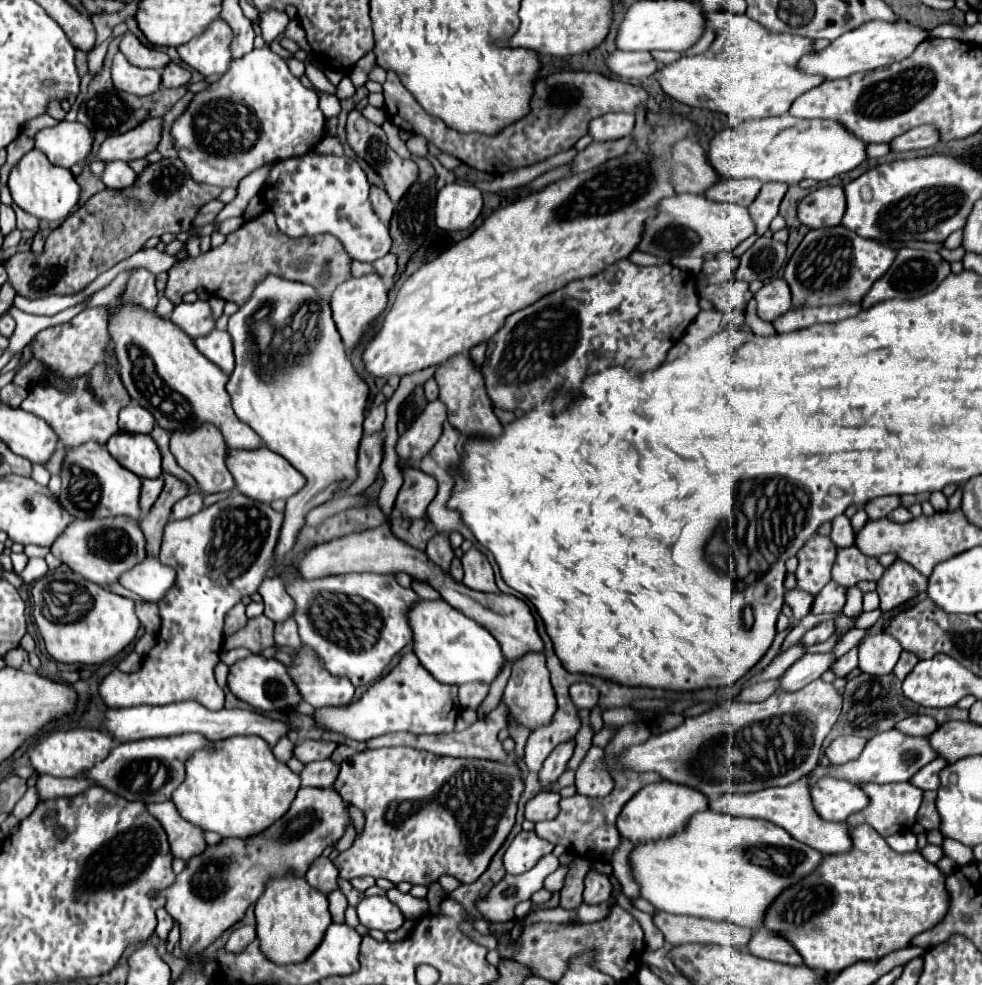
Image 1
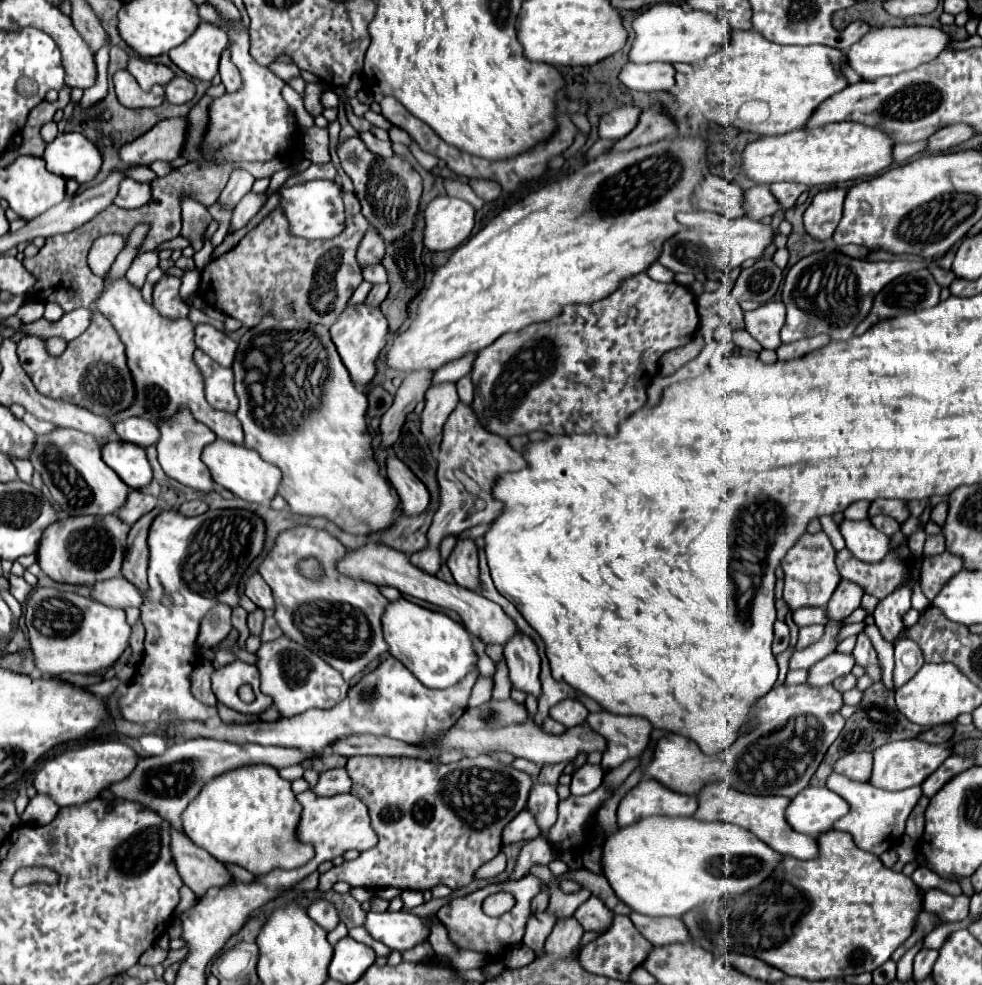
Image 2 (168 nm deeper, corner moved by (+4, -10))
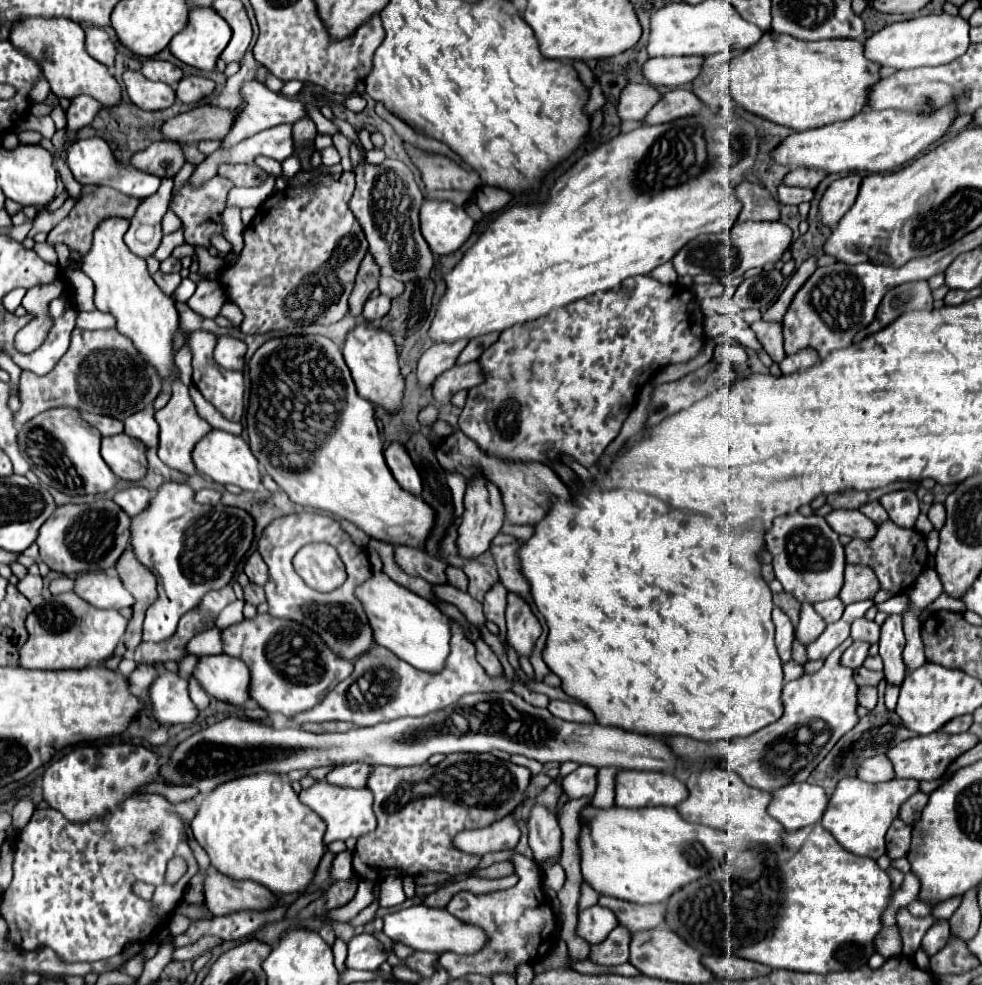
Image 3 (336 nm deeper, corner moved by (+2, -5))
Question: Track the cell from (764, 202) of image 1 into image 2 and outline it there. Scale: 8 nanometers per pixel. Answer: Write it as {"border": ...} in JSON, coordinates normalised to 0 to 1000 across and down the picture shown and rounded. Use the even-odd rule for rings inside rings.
{"border":[[[798,184],[798,186],[786,186],[784,188],[784,194],[790,198],[790,202],[794,202],[794,208],[798,212],[804,212],[809,210],[811,202],[823,194],[821,188],[815,188],[815,186],[804,186],[804,184]]]}

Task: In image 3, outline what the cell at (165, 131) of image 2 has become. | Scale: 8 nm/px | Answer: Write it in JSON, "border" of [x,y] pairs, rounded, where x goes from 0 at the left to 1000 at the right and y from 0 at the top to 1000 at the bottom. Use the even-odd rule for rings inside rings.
{"border":[[[210,106],[169,122],[163,134],[167,142],[181,146],[200,146],[206,142],[228,140],[236,124],[238,124],[238,114]]]}

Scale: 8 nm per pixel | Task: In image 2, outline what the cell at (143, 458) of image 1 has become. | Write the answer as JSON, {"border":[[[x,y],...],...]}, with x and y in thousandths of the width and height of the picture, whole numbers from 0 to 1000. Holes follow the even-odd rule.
{"border":[[[110,448],[104,454],[104,468],[134,496],[145,496],[155,488],[155,476],[143,452]]]}

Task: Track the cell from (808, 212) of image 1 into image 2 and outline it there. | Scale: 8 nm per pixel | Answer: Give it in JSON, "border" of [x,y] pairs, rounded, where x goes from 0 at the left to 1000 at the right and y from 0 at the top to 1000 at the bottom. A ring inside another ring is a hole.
{"border":[[[845,190],[835,194],[819,216],[821,235],[835,245],[847,243],[855,222],[857,222],[857,206],[862,200],[859,190]]]}

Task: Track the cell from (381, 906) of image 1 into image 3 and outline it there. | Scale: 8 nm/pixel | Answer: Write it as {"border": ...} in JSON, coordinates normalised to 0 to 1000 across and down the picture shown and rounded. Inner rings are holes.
{"border":[[[424,918],[399,928],[391,930],[391,944],[389,944],[397,954],[413,958],[422,964],[430,964],[430,966],[442,966],[442,969],[450,969],[454,964],[464,966],[464,969],[483,969],[485,964],[489,964],[495,956],[495,950],[489,942],[485,940],[477,940],[468,934],[464,934],[460,928],[454,926],[454,922],[436,922],[432,918]]]}

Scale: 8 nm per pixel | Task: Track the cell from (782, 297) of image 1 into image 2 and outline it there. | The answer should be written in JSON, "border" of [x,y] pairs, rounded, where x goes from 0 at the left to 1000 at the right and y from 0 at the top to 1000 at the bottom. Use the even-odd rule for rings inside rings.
{"border":[[[784,306],[770,316],[758,318],[760,336],[778,352],[790,356],[794,352],[794,334],[798,330],[798,308]]]}

